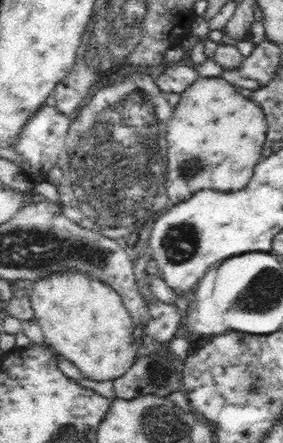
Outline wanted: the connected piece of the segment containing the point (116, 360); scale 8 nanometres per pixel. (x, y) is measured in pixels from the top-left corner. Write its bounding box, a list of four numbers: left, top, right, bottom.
[30,273,138,382]

